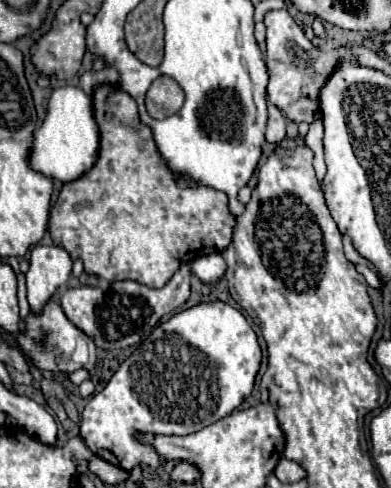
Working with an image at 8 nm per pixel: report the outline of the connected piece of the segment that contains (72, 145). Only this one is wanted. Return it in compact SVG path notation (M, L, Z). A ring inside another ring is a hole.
M59 87L49 97L49 111L41 125L35 131L35 143L31 153L31 167L51 179L71 181L83 175L91 163L95 163L99 151L99 131L95 127L95 117L91 111L91 97L81 87Z

